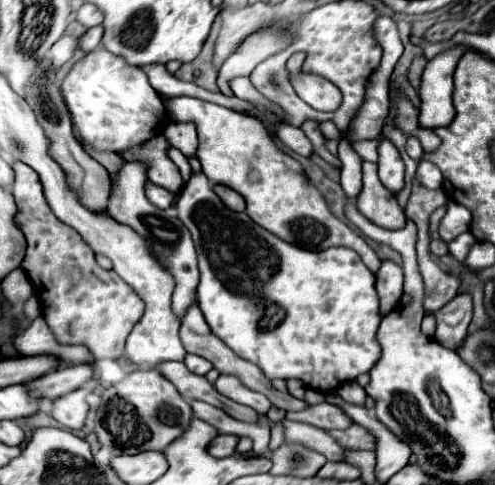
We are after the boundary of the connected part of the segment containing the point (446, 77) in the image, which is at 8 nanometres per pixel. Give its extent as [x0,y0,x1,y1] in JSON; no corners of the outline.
[418,46,471,129]

